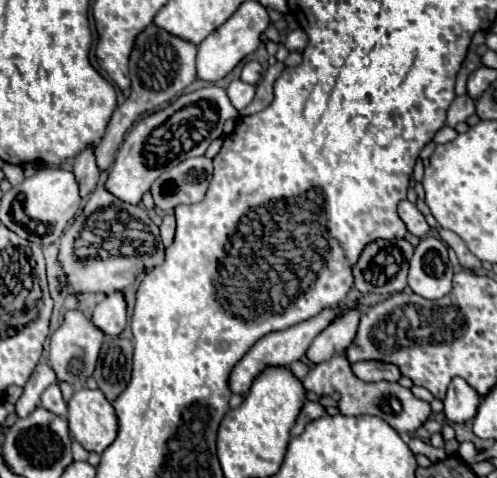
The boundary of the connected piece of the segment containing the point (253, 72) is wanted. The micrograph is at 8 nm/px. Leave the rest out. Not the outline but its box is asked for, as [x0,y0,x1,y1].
[241,62,261,84]

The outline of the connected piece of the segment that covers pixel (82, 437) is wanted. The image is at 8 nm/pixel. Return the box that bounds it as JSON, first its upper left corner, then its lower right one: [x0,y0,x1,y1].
[67,388,117,454]

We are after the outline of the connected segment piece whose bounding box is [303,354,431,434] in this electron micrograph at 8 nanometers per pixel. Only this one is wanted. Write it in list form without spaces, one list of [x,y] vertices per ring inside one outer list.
[[[333,354],[329,360],[319,362],[311,368],[309,376],[303,380],[303,386],[307,392],[317,392],[319,396],[329,396],[333,390],[341,394],[339,400],[339,410],[345,416],[361,416],[361,414],[371,414],[383,418],[391,428],[395,428],[399,434],[405,432],[415,432],[429,416],[431,408],[427,402],[415,398],[411,390],[399,386],[397,382],[363,382],[351,372],[351,364],[347,362],[345,356]]]

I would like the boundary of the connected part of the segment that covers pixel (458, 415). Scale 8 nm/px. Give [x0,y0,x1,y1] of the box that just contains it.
[443,378,481,424]

